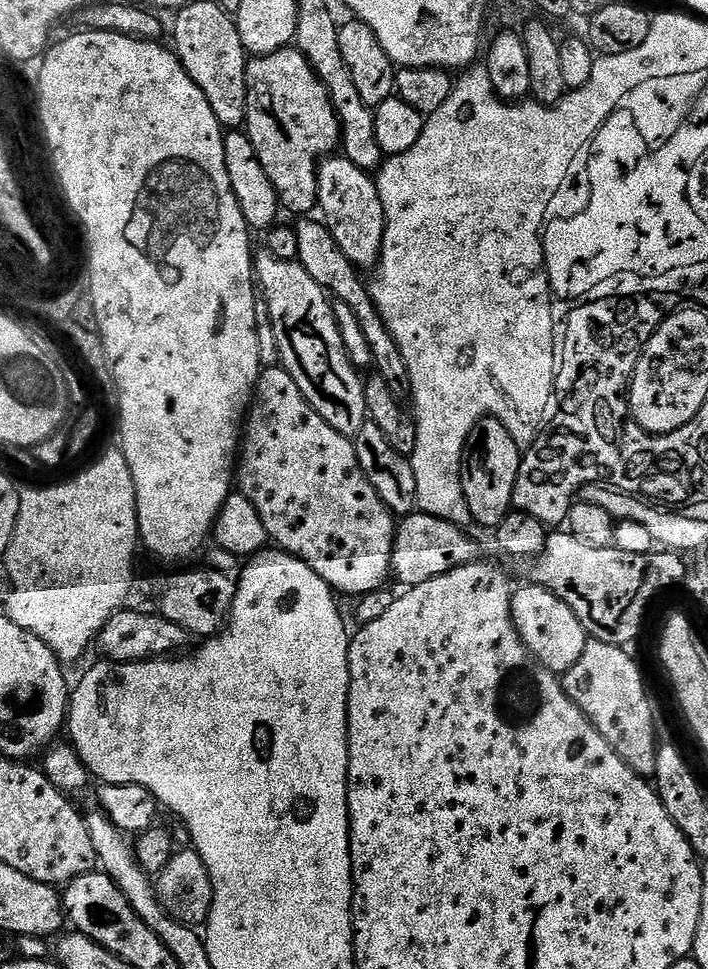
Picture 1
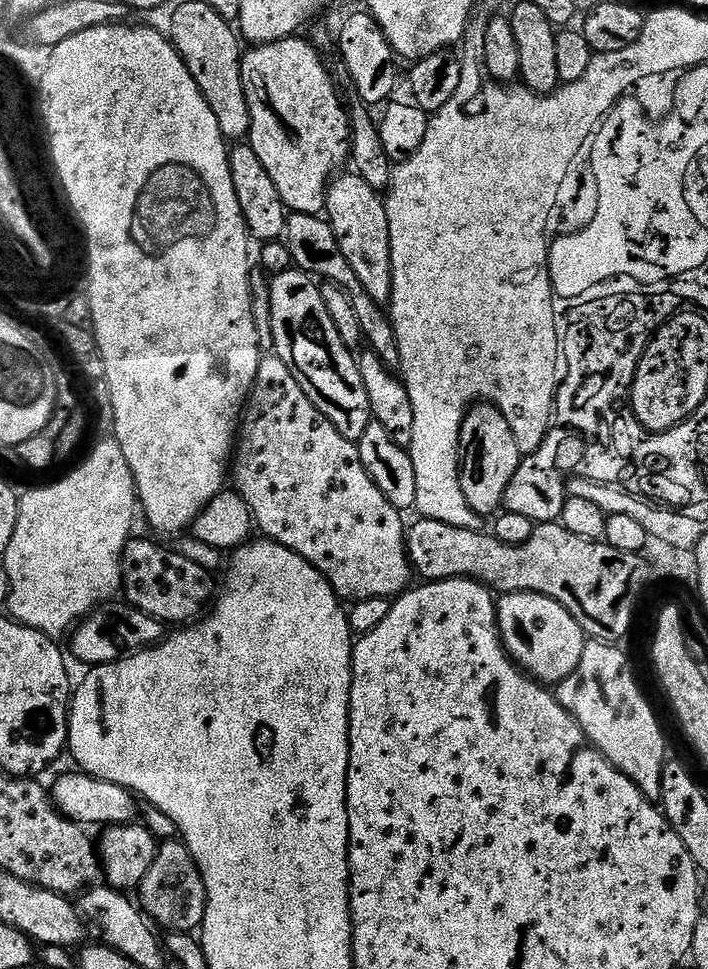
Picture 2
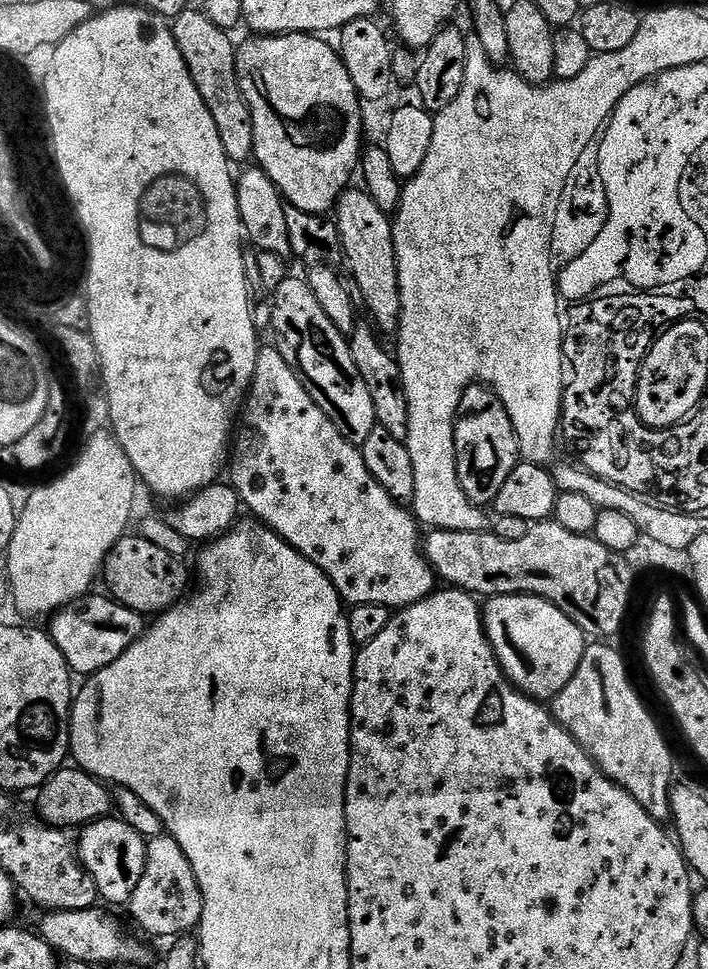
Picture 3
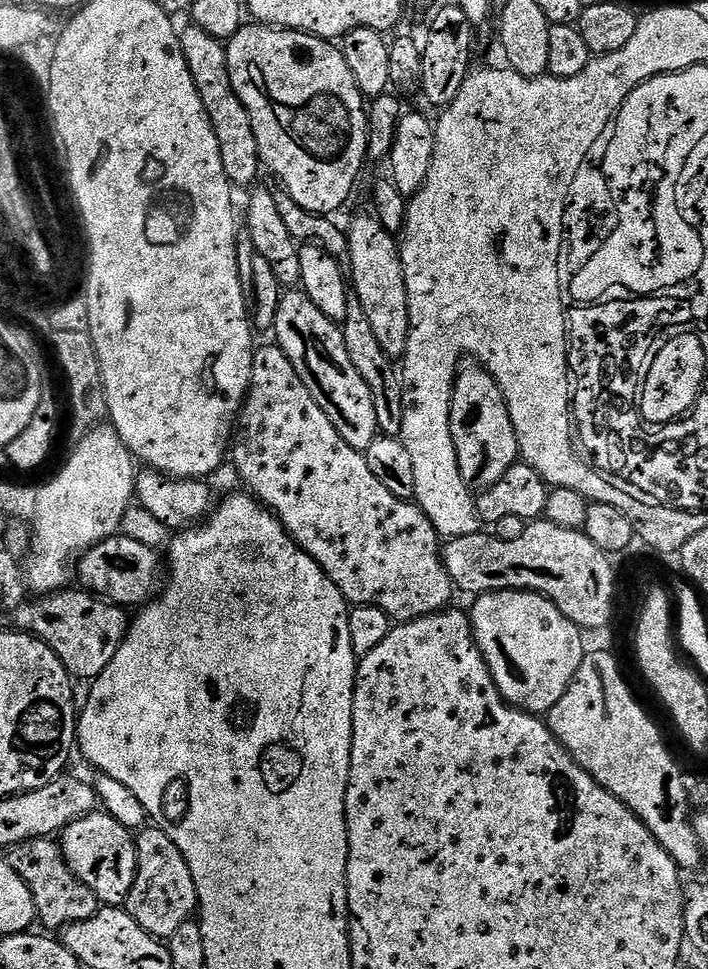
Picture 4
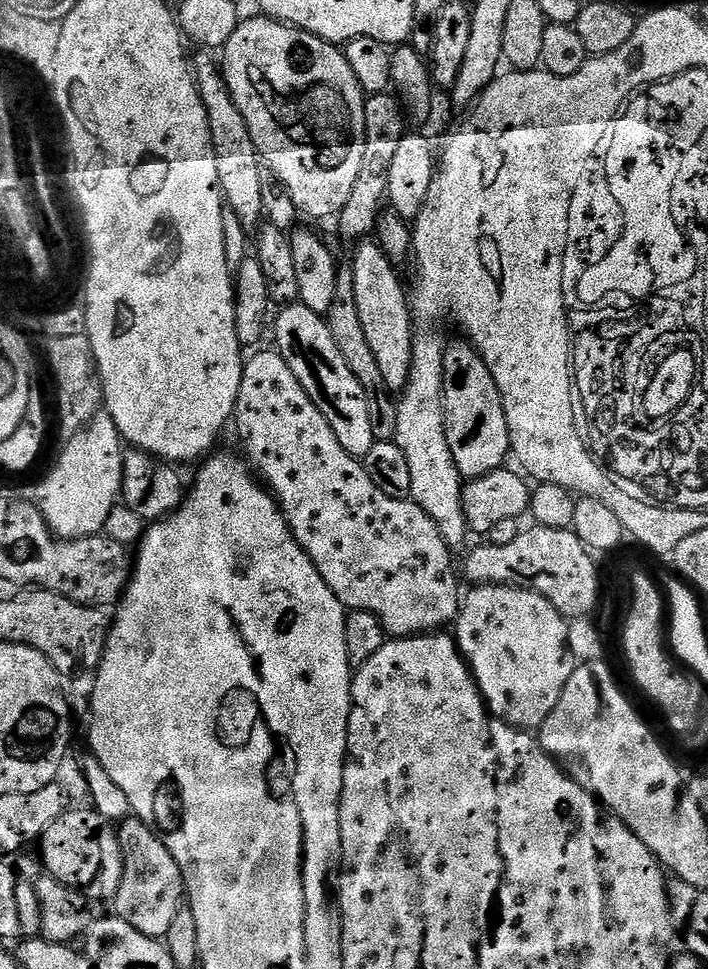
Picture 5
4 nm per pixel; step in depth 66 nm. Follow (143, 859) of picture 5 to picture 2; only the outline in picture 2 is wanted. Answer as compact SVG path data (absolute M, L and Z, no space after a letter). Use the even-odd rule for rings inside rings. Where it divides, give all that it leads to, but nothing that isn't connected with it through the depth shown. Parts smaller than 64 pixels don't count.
M179 839L165 840L157 847L156 861L146 870L138 889L139 907L153 925L168 928L169 933L195 933L203 925L206 914L206 886L202 874L190 854L190 850Z

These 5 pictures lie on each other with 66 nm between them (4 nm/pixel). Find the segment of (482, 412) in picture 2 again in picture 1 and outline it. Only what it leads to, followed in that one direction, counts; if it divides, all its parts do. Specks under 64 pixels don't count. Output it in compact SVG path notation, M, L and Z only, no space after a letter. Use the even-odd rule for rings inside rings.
M485 416L476 423L474 430L470 430L458 483L462 499L470 506L470 515L477 525L480 523L484 528L495 530L508 516L521 459L521 448L514 442L510 430L506 430L501 420Z

